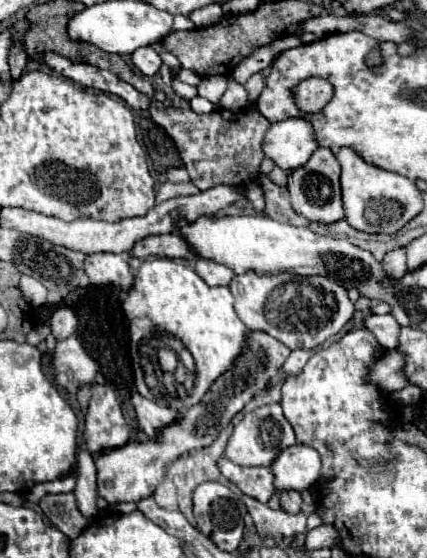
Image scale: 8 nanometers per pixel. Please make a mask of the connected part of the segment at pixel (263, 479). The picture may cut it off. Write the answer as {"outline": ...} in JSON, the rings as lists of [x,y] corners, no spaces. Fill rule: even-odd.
{"outline":[[[221,457],[217,461],[217,465],[219,465],[219,471],[223,473],[223,477],[227,477],[245,495],[249,495],[257,501],[267,503],[269,497],[275,493],[273,475],[271,475],[271,469],[267,469],[267,467],[239,467],[225,457]]]}

